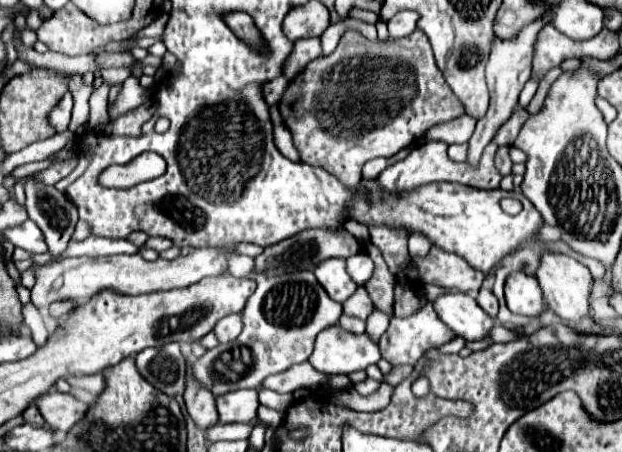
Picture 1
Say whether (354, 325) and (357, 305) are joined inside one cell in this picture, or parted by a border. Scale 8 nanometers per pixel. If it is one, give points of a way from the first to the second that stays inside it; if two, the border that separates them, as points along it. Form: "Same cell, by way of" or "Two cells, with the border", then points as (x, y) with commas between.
Two cells, with the border (343, 314), (348, 315), (350, 318), (358, 317), (359, 319), (366, 320)

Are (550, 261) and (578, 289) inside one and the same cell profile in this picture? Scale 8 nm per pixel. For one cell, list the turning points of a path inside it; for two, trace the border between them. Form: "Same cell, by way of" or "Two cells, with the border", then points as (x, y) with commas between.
Same cell, by way of (560, 280)

